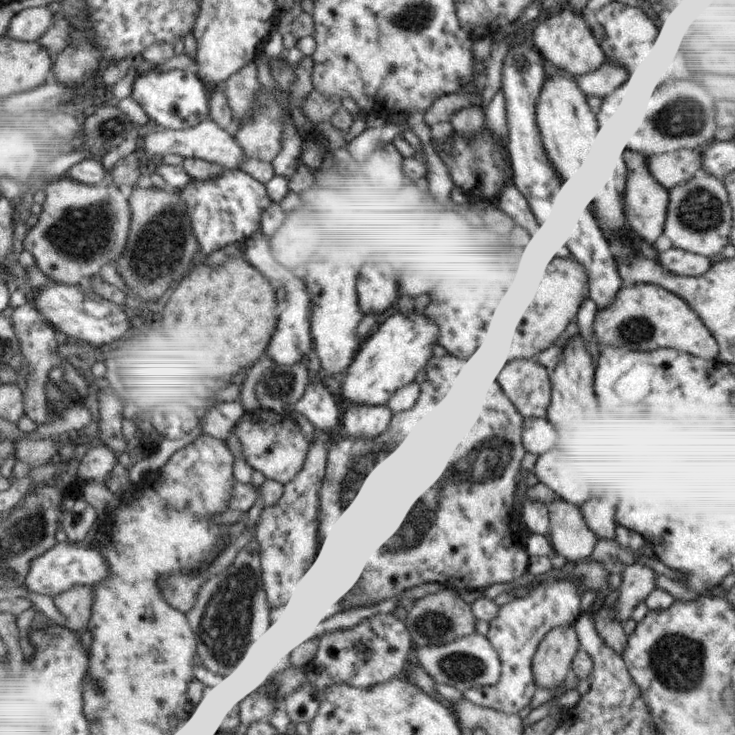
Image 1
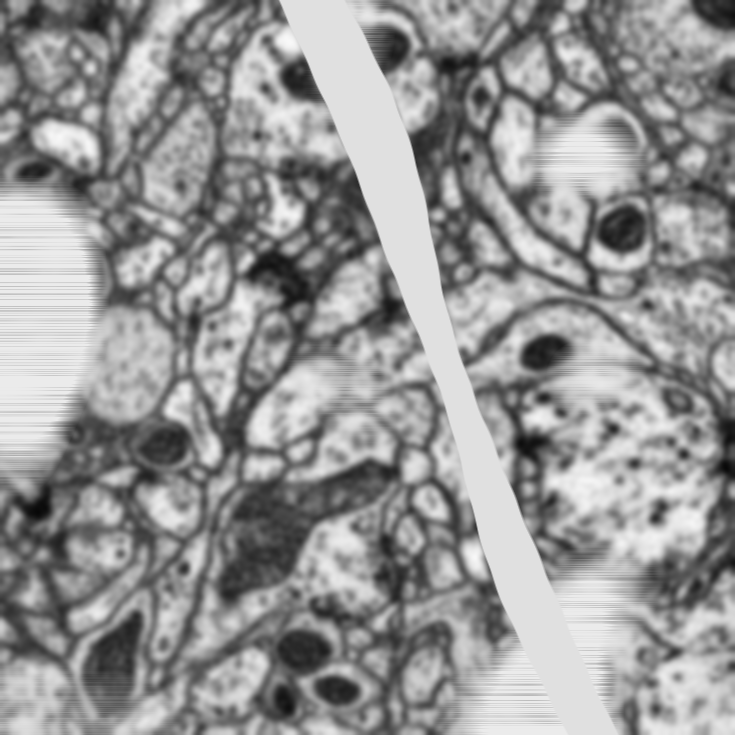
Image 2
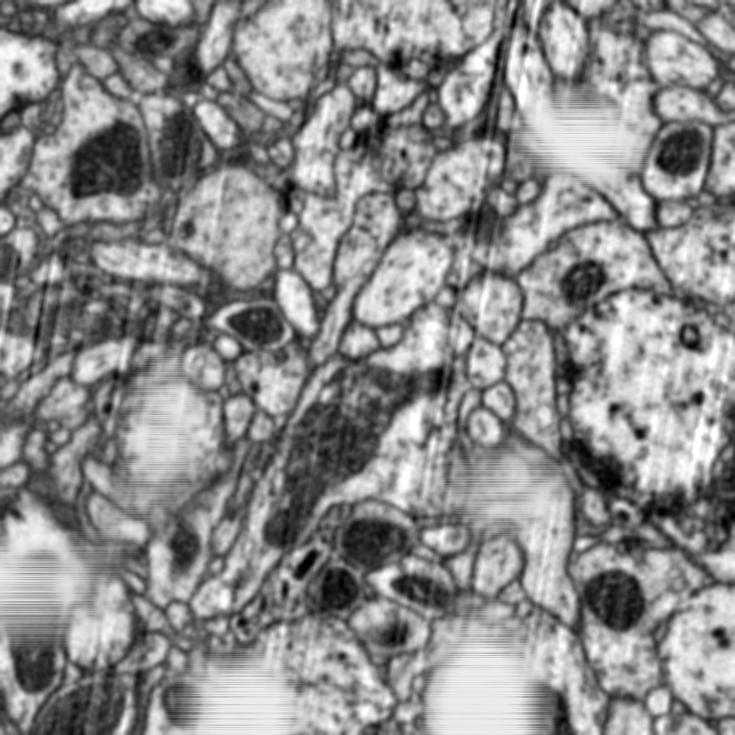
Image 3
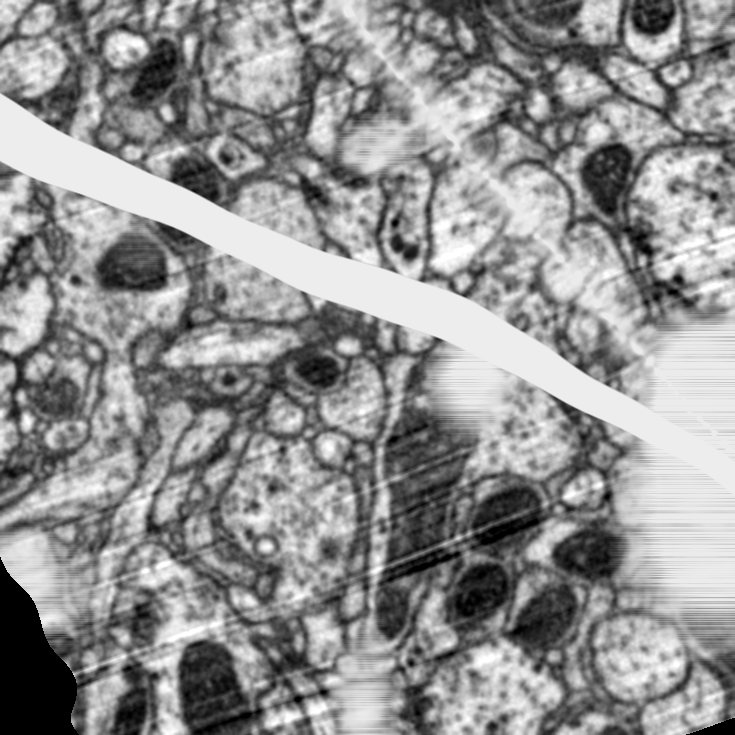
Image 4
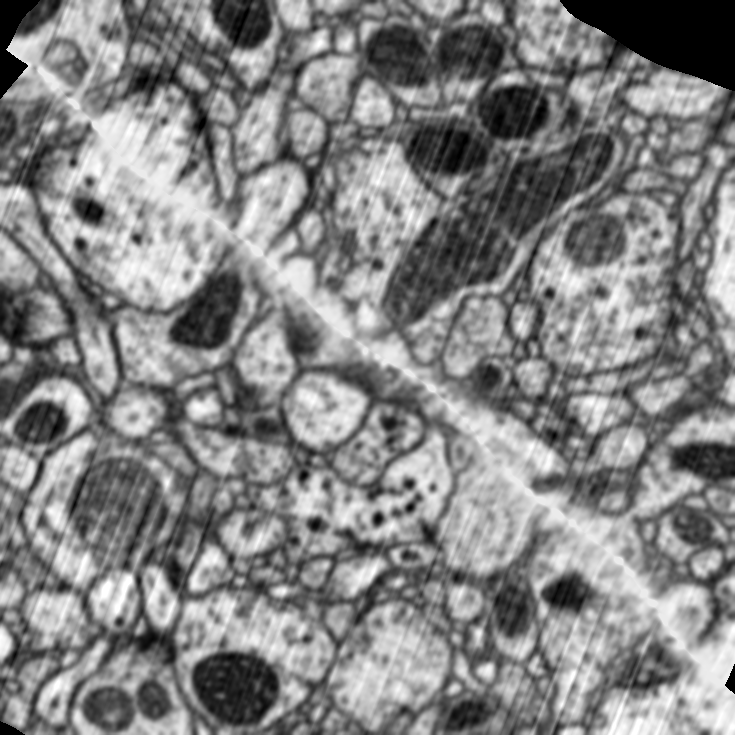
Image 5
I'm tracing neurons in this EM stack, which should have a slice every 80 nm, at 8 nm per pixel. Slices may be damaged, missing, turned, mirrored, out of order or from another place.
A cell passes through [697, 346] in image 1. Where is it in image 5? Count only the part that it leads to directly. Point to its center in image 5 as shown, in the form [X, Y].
[156, 350]

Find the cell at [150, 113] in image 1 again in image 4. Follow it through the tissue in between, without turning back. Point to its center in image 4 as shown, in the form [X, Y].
[121, 50]

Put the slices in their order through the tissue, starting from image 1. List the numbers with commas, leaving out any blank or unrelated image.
1, 2, 3, 4, 5

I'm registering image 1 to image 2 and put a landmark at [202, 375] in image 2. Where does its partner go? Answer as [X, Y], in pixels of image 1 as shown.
[307, 319]

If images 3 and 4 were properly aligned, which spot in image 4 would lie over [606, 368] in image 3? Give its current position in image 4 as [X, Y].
[672, 224]

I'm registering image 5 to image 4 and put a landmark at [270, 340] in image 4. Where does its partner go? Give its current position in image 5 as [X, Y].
[501, 439]

